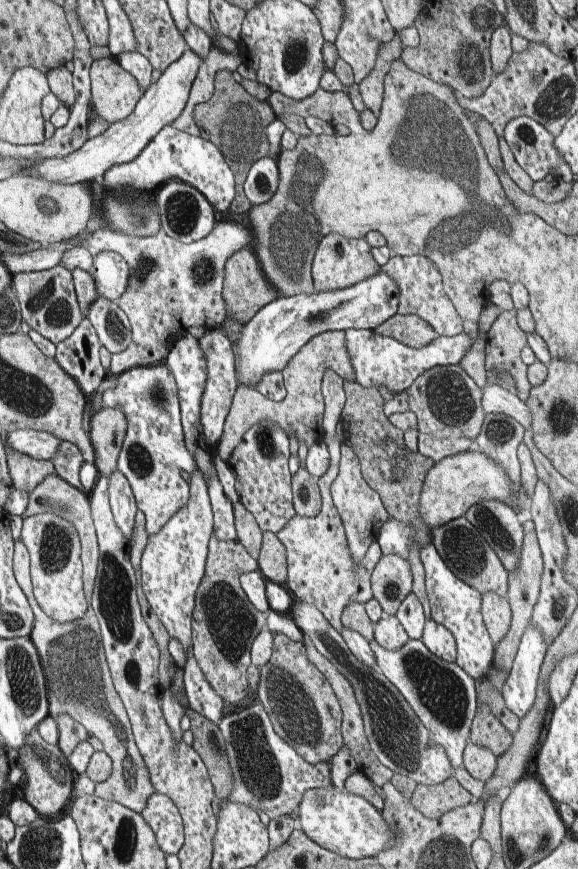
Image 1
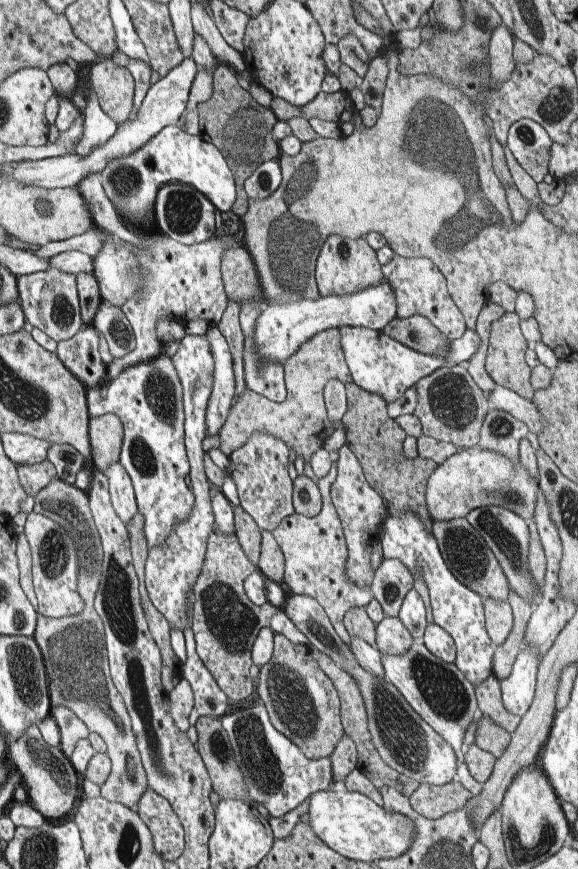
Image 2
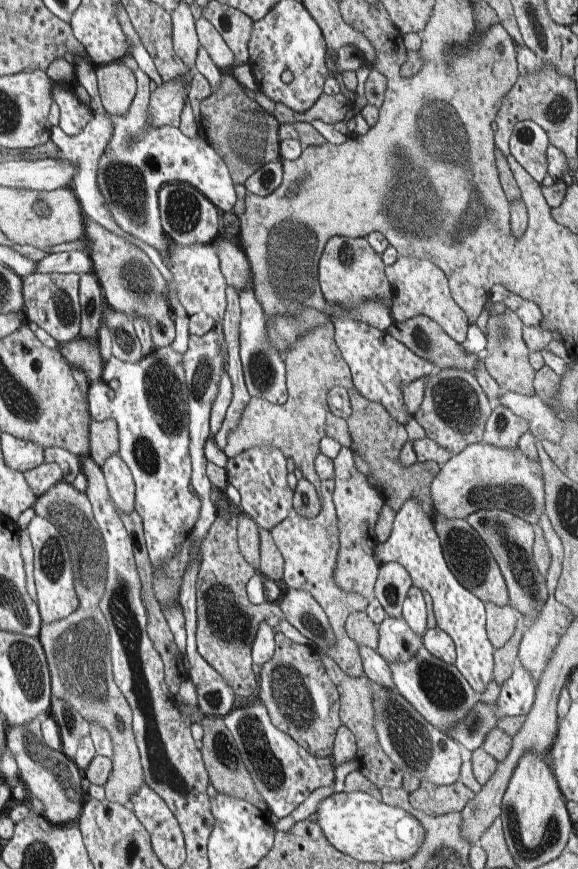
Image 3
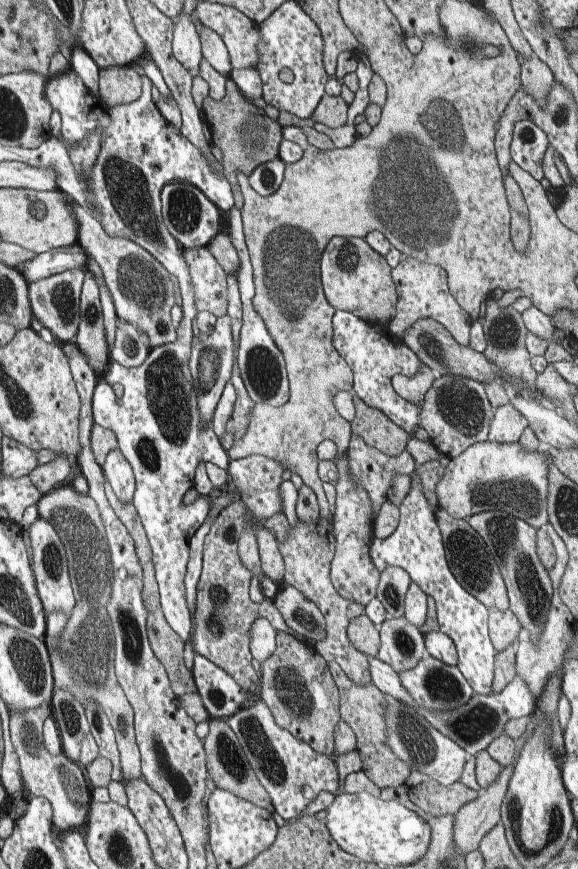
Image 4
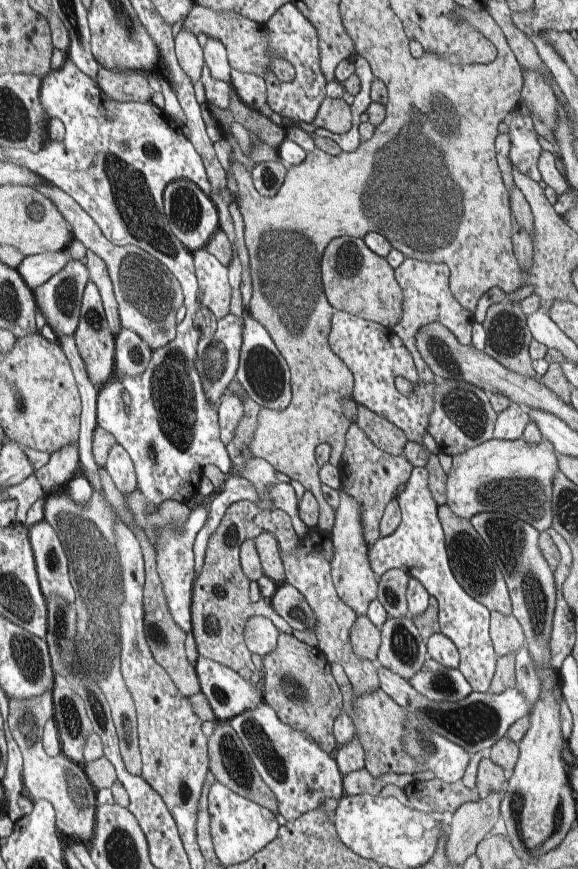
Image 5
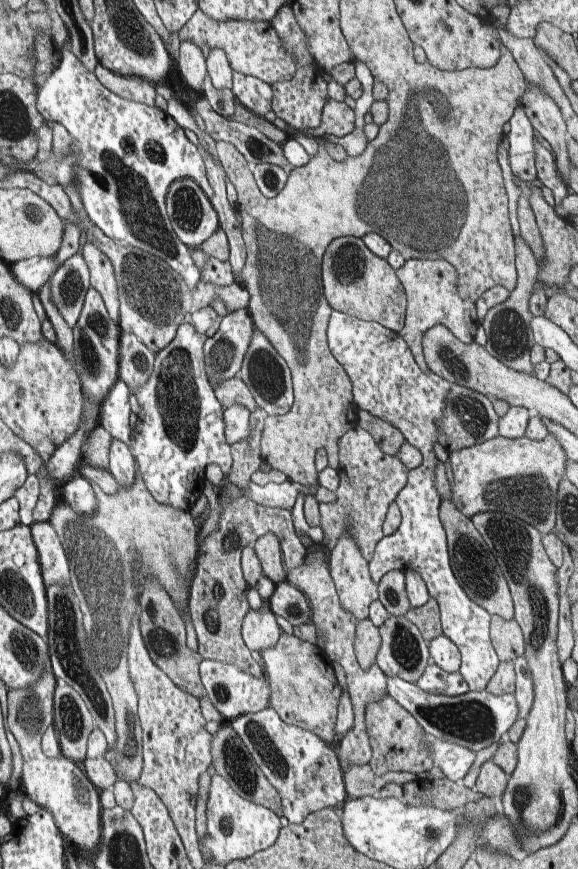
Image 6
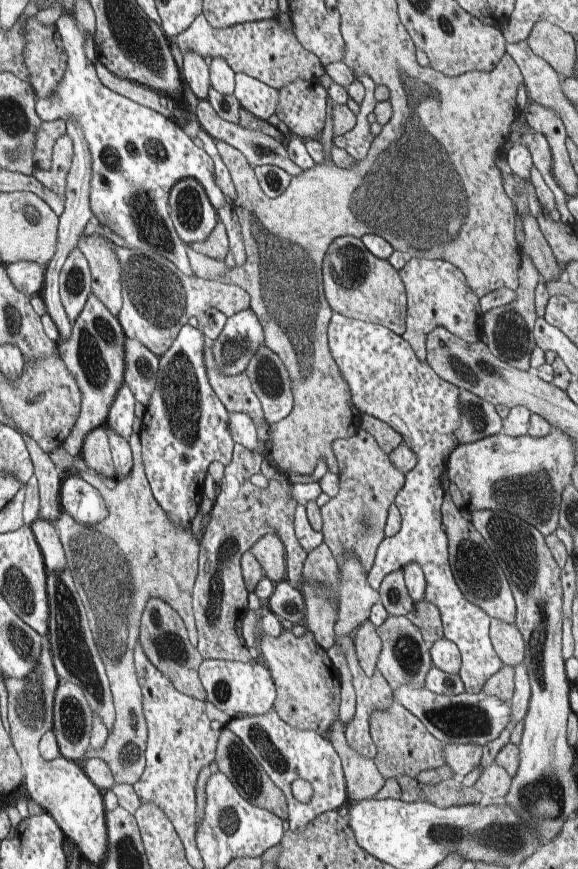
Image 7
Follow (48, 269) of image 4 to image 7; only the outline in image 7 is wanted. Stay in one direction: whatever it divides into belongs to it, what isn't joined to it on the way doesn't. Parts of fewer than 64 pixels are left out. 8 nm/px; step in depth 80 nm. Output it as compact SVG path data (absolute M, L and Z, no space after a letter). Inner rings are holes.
M18 261L5 265L12 284L29 297L40 295L45 281L46 266L32 261Z

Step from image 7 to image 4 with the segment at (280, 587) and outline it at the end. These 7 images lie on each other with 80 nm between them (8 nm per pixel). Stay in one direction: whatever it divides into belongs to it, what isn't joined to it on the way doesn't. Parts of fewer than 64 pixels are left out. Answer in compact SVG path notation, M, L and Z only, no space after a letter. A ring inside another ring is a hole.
M288 585L273 598L273 603L284 617L290 630L306 639L323 639L325 618L323 612L294 586Z

